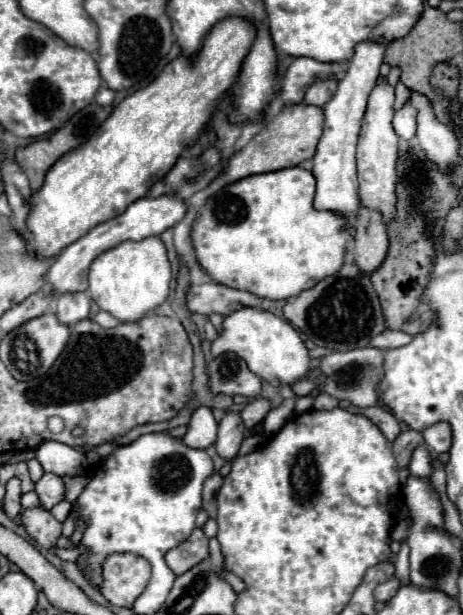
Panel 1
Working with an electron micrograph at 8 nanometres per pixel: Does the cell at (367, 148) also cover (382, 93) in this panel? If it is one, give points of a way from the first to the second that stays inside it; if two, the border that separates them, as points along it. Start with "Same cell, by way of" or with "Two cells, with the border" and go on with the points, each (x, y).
Same cell, by way of (382, 121)

